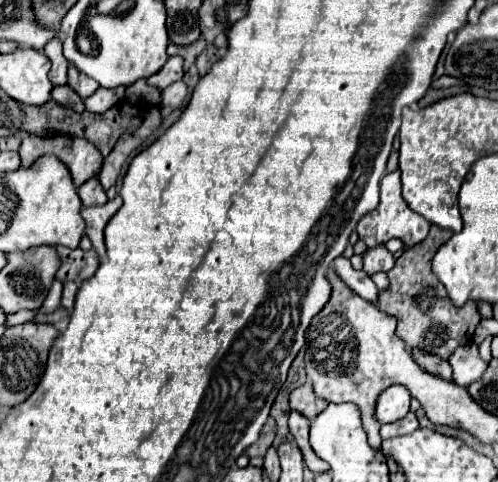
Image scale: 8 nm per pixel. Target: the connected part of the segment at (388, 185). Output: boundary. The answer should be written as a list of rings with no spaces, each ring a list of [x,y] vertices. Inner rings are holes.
[[[395,170],[395,172],[387,172],[383,176],[383,180],[381,180],[381,202],[379,202],[379,206],[371,214],[365,214],[359,220],[357,232],[365,240],[365,244],[369,248],[377,246],[381,242],[387,242],[391,238],[401,238],[405,242],[405,246],[413,246],[413,244],[421,242],[427,236],[429,226],[431,224],[421,214],[415,214],[407,206],[407,202],[403,200],[403,196],[401,196],[401,172]]]

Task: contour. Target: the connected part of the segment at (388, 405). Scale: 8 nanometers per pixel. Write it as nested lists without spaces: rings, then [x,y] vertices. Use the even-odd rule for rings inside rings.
[[[391,386],[383,390],[377,398],[375,406],[375,420],[381,424],[389,424],[395,420],[401,420],[409,412],[409,390],[405,386]]]

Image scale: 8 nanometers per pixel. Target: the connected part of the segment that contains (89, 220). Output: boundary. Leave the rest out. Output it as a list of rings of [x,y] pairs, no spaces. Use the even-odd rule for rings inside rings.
[[[117,196],[115,200],[109,200],[103,206],[91,206],[91,208],[83,208],[81,216],[85,220],[85,234],[93,244],[93,250],[97,252],[97,256],[103,260],[105,258],[105,240],[103,240],[103,228],[107,226],[107,222],[111,220],[111,216],[121,208],[123,200],[121,196]]]

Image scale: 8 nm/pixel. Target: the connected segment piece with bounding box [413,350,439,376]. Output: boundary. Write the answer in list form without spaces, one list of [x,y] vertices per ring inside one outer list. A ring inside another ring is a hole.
[[[415,350],[415,352],[413,352],[413,358],[415,358],[415,362],[417,362],[423,370],[427,370],[427,372],[433,374],[433,376],[437,376],[439,358],[435,358],[435,356],[431,356],[431,354],[425,354],[425,352],[421,352],[421,350]]]

